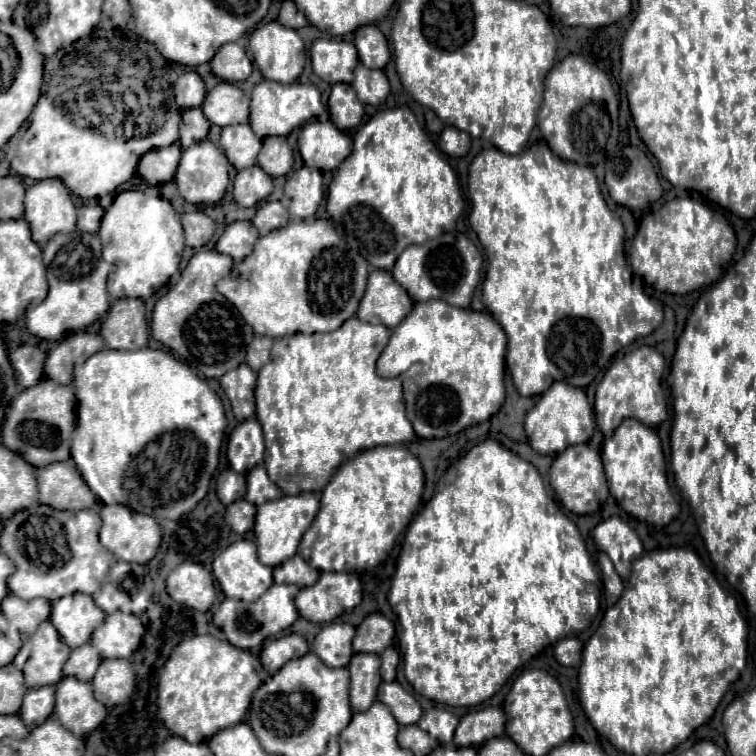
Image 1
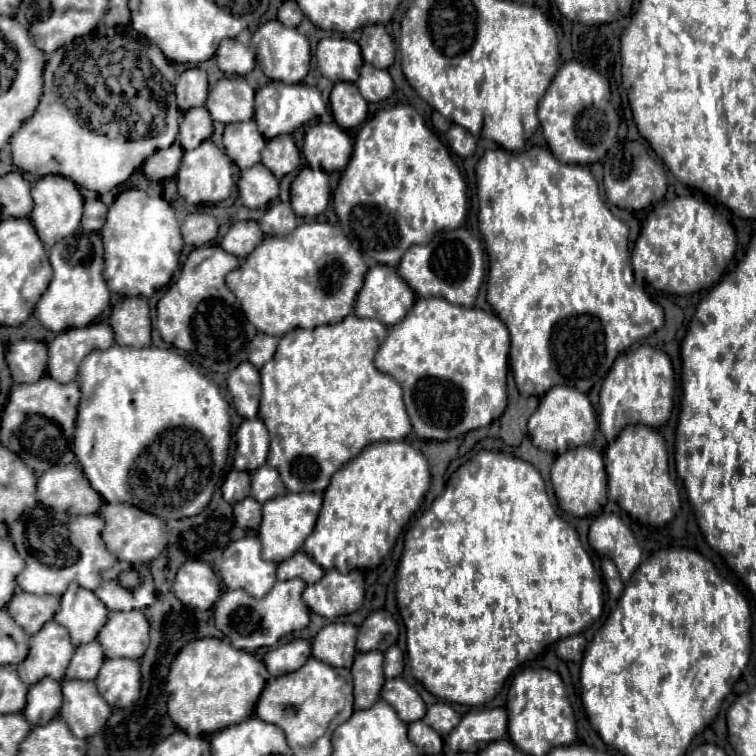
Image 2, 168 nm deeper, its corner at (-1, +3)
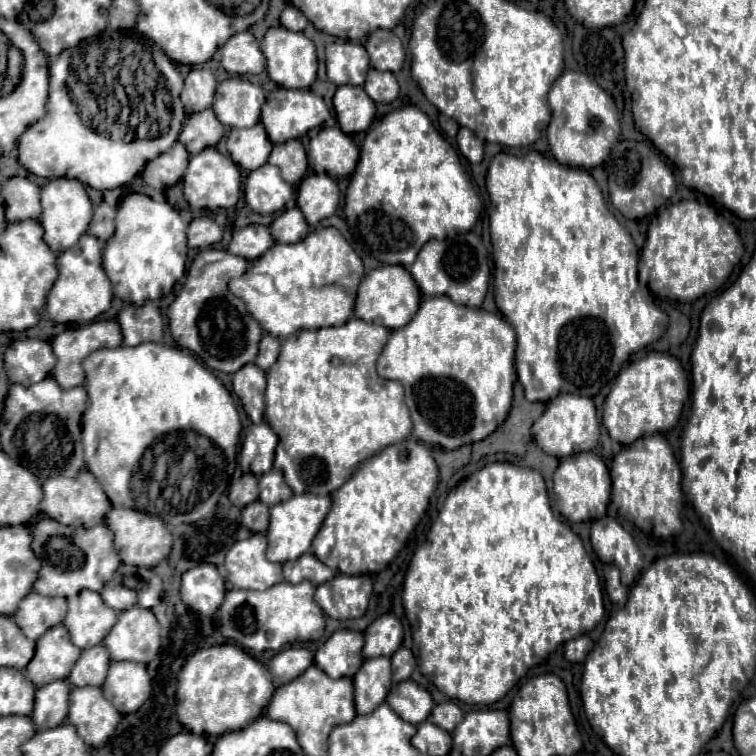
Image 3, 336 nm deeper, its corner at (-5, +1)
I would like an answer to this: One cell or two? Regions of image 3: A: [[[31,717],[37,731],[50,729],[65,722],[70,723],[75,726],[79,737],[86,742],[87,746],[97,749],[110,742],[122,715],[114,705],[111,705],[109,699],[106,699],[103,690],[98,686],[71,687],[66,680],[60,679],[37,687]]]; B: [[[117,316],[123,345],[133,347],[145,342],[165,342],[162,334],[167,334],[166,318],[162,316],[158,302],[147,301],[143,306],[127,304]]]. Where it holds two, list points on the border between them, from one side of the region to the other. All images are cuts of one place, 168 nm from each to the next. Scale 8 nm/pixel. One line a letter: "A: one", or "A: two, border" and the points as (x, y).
A: two, border (71, 687), (68, 692), (66, 721)
B: one

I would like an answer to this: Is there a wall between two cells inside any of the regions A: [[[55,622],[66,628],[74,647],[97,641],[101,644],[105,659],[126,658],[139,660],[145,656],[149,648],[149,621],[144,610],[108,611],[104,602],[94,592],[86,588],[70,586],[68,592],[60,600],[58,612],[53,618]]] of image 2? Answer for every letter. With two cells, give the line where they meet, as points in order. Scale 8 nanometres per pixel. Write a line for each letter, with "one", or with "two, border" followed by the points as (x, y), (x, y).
A: two, border (109, 611), (105, 623), (98, 630), (97, 640)

